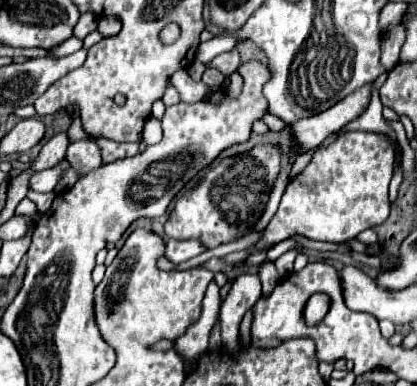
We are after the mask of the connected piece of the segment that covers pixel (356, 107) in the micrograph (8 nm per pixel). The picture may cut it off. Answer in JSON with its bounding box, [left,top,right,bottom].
[292,84,370,154]

